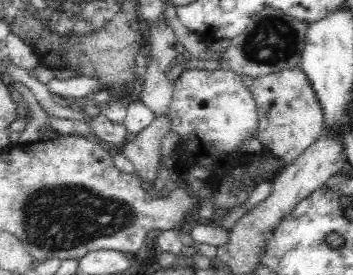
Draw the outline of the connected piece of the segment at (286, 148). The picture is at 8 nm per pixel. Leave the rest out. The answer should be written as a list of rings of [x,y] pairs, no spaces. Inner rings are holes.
[[[300,66],[270,72],[268,75],[253,78],[247,87],[253,95],[258,114],[255,138],[262,143],[265,152],[286,162],[292,163],[303,151],[314,143],[324,129],[324,112],[322,104],[316,99],[316,94]]]

